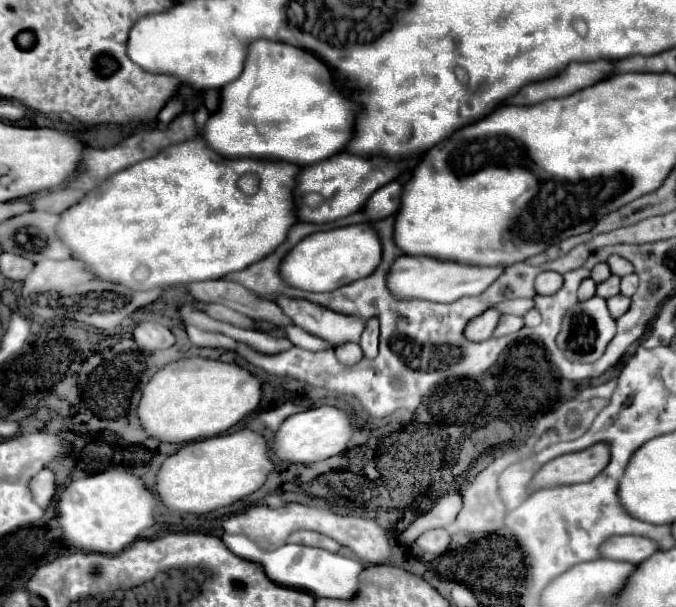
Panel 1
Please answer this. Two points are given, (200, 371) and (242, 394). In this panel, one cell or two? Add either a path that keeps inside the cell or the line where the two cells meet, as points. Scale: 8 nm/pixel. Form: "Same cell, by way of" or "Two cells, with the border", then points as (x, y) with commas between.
Same cell, by way of (220, 387)

